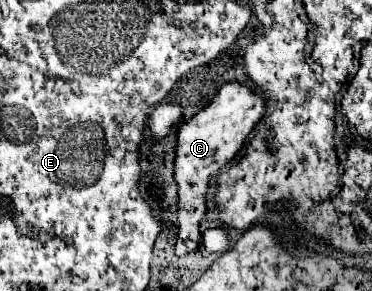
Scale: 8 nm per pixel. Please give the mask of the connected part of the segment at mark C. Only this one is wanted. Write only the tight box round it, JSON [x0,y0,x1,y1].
[174,82,266,256]

